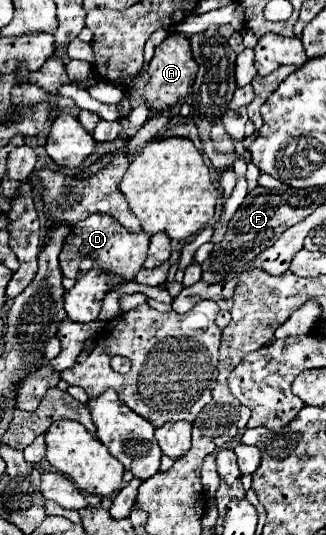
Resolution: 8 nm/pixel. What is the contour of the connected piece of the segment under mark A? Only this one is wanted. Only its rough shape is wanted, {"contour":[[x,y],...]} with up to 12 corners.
{"contour":[[184,34],[166,36],[148,66],[144,100],[168,110],[184,100],[196,60]]}

